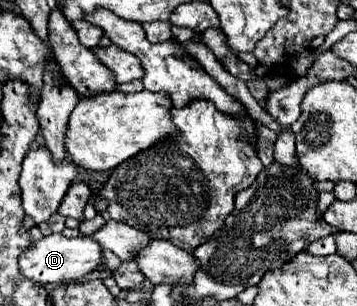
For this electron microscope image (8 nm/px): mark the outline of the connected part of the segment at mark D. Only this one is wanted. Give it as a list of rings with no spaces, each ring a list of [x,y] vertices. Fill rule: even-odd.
[[[60,233],[46,235],[38,243],[32,243],[24,249],[20,255],[20,273],[30,279],[36,285],[48,285],[48,283],[64,283],[70,279],[78,279],[90,271],[94,271],[98,265],[102,265],[102,247],[88,239],[88,237],[76,237],[68,239]]]

